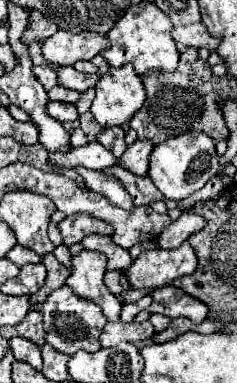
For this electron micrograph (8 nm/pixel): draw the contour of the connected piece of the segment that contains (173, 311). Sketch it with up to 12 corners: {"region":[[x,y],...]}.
{"region":[[174,285],[152,291],[148,313],[208,319],[208,307]]}

